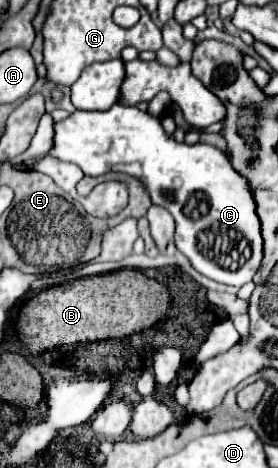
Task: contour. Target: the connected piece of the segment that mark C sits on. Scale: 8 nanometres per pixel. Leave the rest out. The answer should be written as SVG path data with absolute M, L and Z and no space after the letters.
M114 105L108 111L74 111L68 119L54 125L54 149L50 151L52 157L62 161L76 163L86 175L100 177L106 173L126 173L138 179L154 205L168 209L176 221L174 243L178 251L182 251L192 267L210 277L212 281L242 287L250 283L254 273L262 261L262 235L260 235L260 221L256 215L256 203L248 189L248 183L242 175L238 175L228 157L214 145L208 143L178 143L172 135L168 135L158 117L152 117L138 107Z

